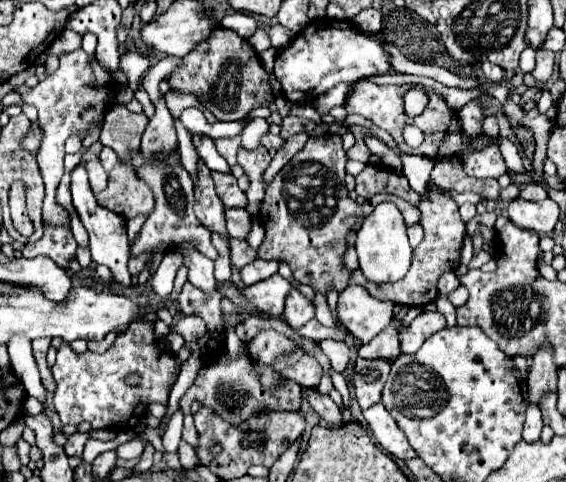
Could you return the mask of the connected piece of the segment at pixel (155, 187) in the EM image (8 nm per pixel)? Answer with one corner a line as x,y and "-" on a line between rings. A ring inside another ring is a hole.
148,161
148,165
144,165
144,169
136,169
136,173
140,173
140,177
144,177
144,183
150,185
152,193
154,193
154,211
148,215
146,223
142,225
138,237
132,241
130,245
130,255
142,255
142,253
168,253
178,245
192,245
196,251
200,251
202,255
206,255
208,259
216,259
218,253
210,241
210,231
200,225
200,221
196,219
192,205
194,205
194,183
192,177
188,175
188,171
182,165
156,165
152,167
152,161

